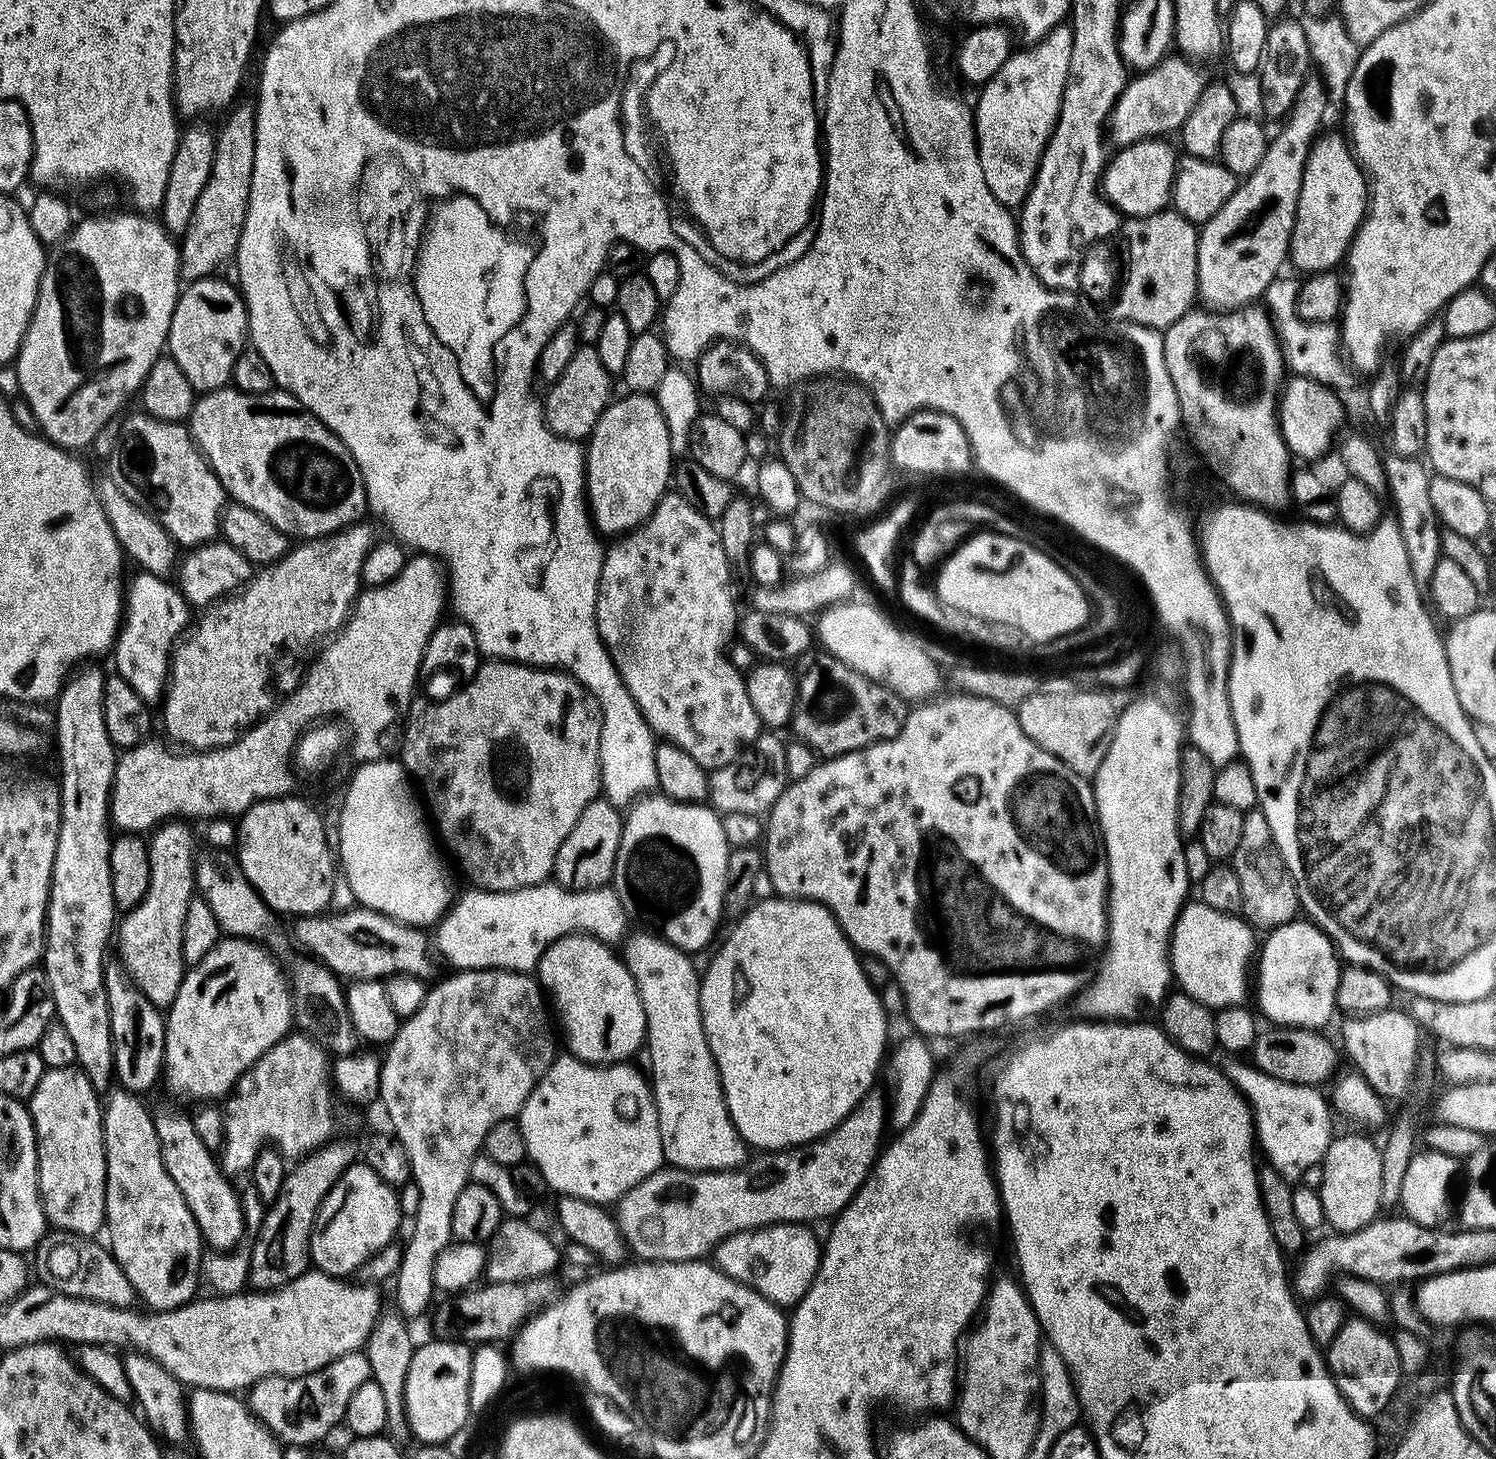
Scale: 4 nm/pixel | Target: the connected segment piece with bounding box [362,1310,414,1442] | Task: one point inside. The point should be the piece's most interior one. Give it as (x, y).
(389, 1348)

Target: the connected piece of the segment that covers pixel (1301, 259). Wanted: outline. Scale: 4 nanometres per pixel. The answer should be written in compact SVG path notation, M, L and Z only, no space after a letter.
M1321 135L1309 150L1309 158L1305 164L1305 173L1302 174L1301 194L1297 200L1296 225L1293 226L1292 240L1289 242L1291 263L1294 262L1304 271L1304 274L1330 272L1348 255L1348 247L1364 220L1368 210L1370 184L1366 173L1358 163L1349 141L1340 136Z

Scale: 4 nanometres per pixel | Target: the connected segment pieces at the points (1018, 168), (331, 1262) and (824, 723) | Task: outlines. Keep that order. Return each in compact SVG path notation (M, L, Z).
M1067 23L1056 25L1042 37L1042 39L1029 43L1028 48L1013 51L1006 62L987 82L979 89L980 97L974 103L974 123L976 125L976 149L980 152L980 165L982 166L982 178L986 178L986 186L990 186L990 192L998 202L1002 202L1009 210L1016 210L1023 205L1024 199L1028 196L1028 191L1032 188L1032 181L1036 179L1036 168L1040 165L1040 155L1048 145L1048 139L1052 137L1052 132L1056 129L1056 120L1060 116L1060 103L1064 97L1064 87L1068 81L1068 71L1070 70L1070 50L1072 49L1072 30Z
M362 1162L351 1164L320 1204L308 1247L311 1263L328 1276L347 1277L363 1266L379 1248L393 1243L393 1231L400 1220L402 1213L397 1189L382 1182L370 1166Z
M819 654L801 672L796 681L796 708L792 712L790 728L796 731L795 739L808 744L814 753L824 758L841 756L847 752L857 752L859 748L869 748L880 740L889 740L897 736L904 725L906 715L905 701L901 700L886 686L858 674L841 660L833 656Z

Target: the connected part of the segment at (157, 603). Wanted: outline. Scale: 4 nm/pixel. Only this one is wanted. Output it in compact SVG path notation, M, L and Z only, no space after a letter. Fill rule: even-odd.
M143 570L135 574L137 576L133 580L129 579L126 584L126 611L114 645L115 671L126 678L130 686L134 686L138 698L150 706L156 706L164 699L174 645L189 627L190 606L185 602L179 587L165 577Z

